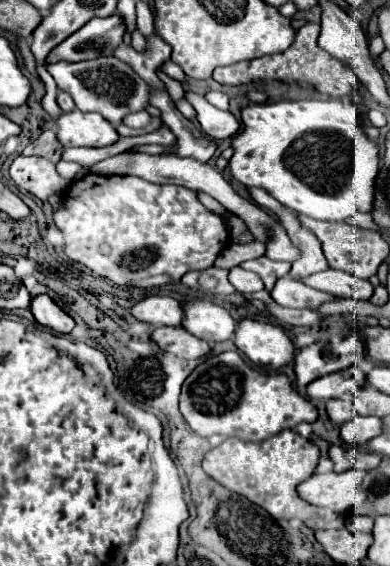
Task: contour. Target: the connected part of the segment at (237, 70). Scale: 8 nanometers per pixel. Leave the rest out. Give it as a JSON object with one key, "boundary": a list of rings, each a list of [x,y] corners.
{"boundary":[[[310,22],[298,30],[294,44],[286,52],[268,54],[262,58],[254,58],[250,62],[236,62],[234,66],[220,66],[214,70],[212,78],[220,84],[248,84],[250,80],[290,80],[292,78],[292,80],[304,80],[304,82],[312,84],[318,92],[322,92],[326,96],[340,98],[350,88],[346,84],[346,74],[344,74],[346,66],[340,60],[332,58],[328,52],[324,52],[316,44],[318,32],[320,32],[320,26]]]}

